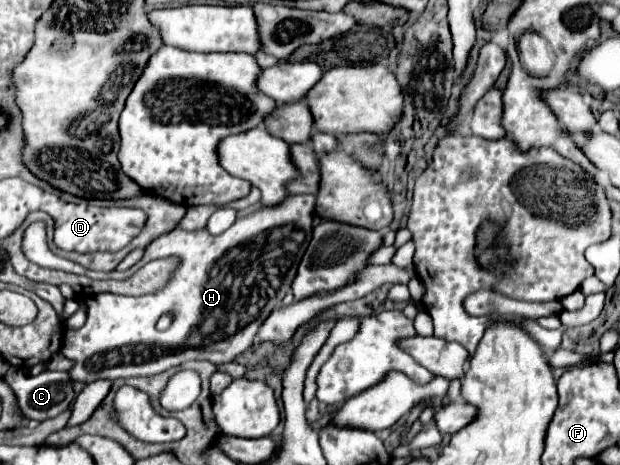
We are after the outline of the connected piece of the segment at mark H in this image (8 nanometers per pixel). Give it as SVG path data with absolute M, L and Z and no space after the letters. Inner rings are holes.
M297 194L289 196L279 206L261 208L251 216L237 218L235 224L219 236L211 236L205 228L193 232L177 228L153 240L153 244L145 248L145 256L139 264L125 272L115 270L109 274L55 256L47 246L45 226L41 222L31 224L25 230L23 252L31 262L43 268L83 274L97 280L125 280L151 260L167 256L181 258L169 284L155 294L133 298L107 292L86 299L85 326L79 330L67 330L63 336L61 354L73 360L73 368L67 372L69 378L73 382L89 384L99 378L115 380L155 376L187 360L209 360L213 364L233 362L253 344L261 324L291 290L299 260L311 240L313 208L313 194ZM233 248L239 248L239 270L237 266L221 266L221 258ZM213 270L217 270L217 274L213 274ZM165 312L173 312L173 324L167 330L157 330L157 320Z

